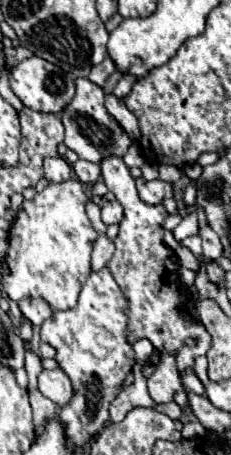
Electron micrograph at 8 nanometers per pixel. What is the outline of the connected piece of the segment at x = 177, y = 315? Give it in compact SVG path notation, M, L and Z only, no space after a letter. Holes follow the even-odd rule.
M121 156L103 158L101 174L109 192L113 192L119 204L125 208L125 216L119 224L119 234L115 238L117 250L107 266L115 282L123 290L125 298L129 300L129 340L135 342L139 338L149 338L161 354L169 352L177 356L179 370L193 366L195 356L209 350L209 334L205 332L205 328L201 328L201 324L185 324L185 320L181 320L181 304L187 302L187 296L179 286L177 256L163 242L161 222L167 218L167 210L161 204L149 206L139 200L135 180ZM187 338L193 338L197 344L187 346L183 342Z

